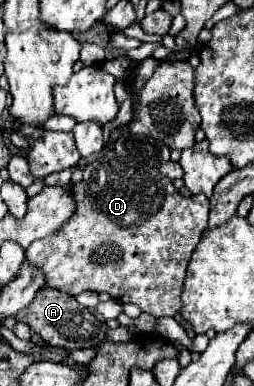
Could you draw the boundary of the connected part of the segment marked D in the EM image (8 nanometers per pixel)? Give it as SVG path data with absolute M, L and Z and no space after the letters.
M114 151L86 165L84 179L78 185L72 185L72 193L76 199L76 213L54 235L38 239L26 249L26 259L44 271L46 285L68 295L78 295L82 291L108 293L112 299L134 303L154 317L178 315L182 311L180 293L184 287L188 257L208 227L208 197L182 197L172 181L156 167L140 165Z

